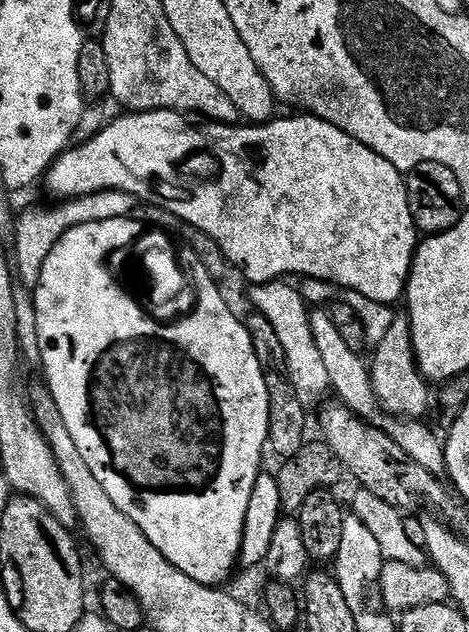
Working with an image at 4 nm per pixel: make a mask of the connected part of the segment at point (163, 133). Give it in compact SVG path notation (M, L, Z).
M159 109L158 111L150 111L149 113L134 113L129 112L128 117L120 117L117 121L114 119L109 120L104 126L104 129L100 133L95 134L93 138L84 145L78 145L69 148L67 151L60 154L57 157L53 165L48 169L46 176L43 178L42 185L45 185L56 199L71 199L88 196L91 193L104 192L106 190L116 190L118 192L129 193L132 197L135 197L137 202L146 205L156 205L159 209L165 209L170 211L174 215L178 215L178 219L182 219L186 223L190 223L194 227L198 227L198 231L202 231L206 235L210 235L210 239L214 239L218 243L218 247L226 255L226 259L231 265L237 265L240 269L240 273L244 276L244 280L252 285L265 285L267 281L279 281L287 278L287 273L301 273L304 277L313 277L316 281L329 281L332 285L340 285L341 290L349 289L350 291L358 291L358 295L366 295L366 299L374 299L374 303L382 303L383 305L395 306L396 300L405 296L408 288L408 276L412 270L412 260L416 254L416 246L418 244L418 230L414 219L410 215L410 203L408 202L408 187L406 184L405 174L399 173L394 166L390 164L386 159L382 159L382 155L378 155L370 147L363 145L358 139L354 139L346 132L345 129L339 129L334 123L329 121L323 121L320 117L314 117L311 115L296 115L300 117L284 117L279 119L273 119L265 121L263 123L237 123L235 125L223 125L221 121L210 121L207 117L201 117L194 113L179 113L178 111L170 111L169 109Z

